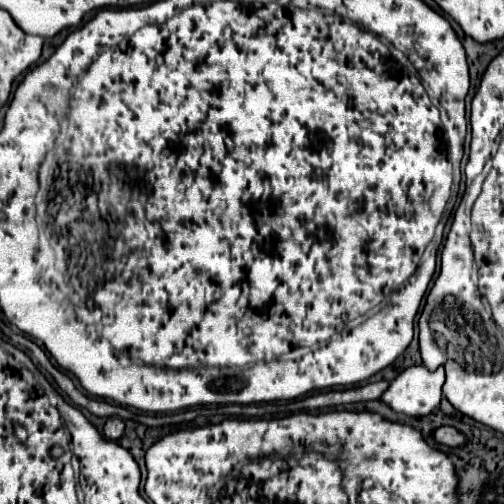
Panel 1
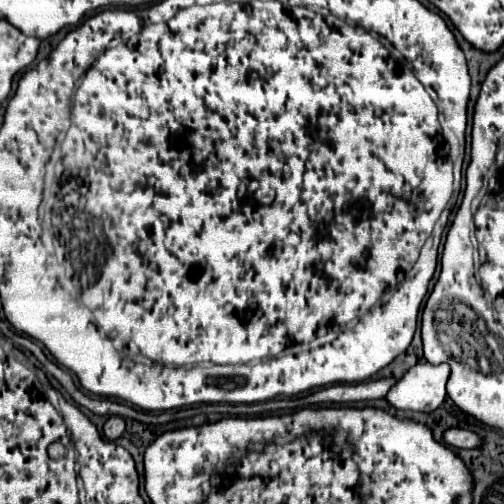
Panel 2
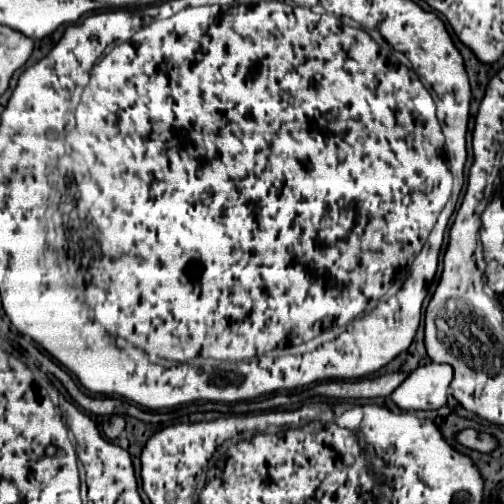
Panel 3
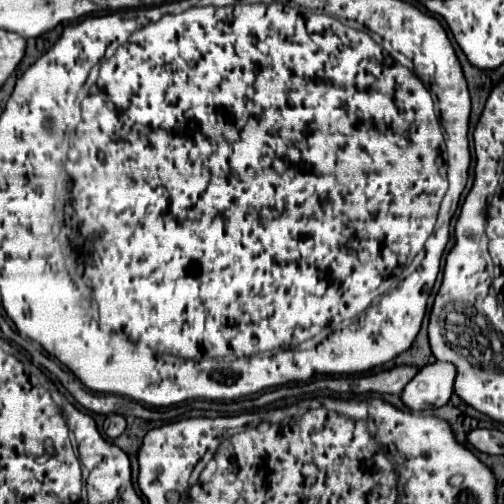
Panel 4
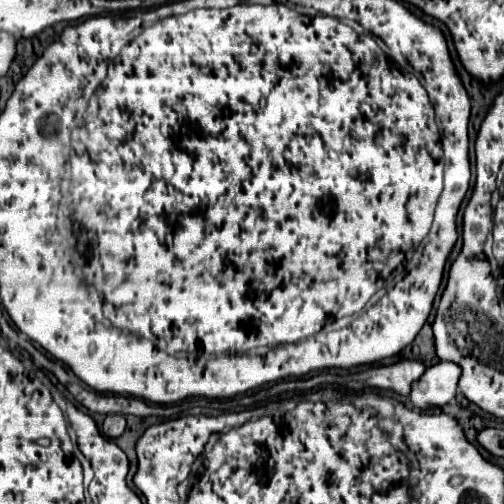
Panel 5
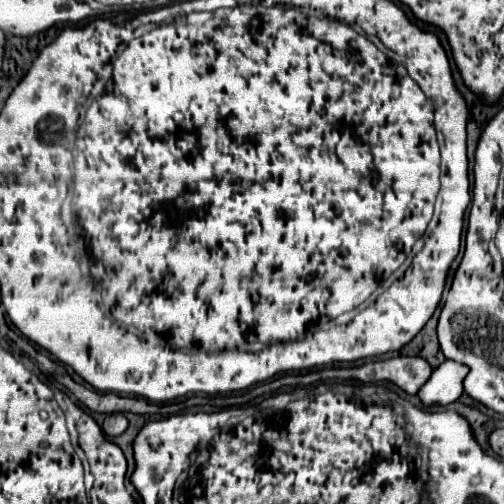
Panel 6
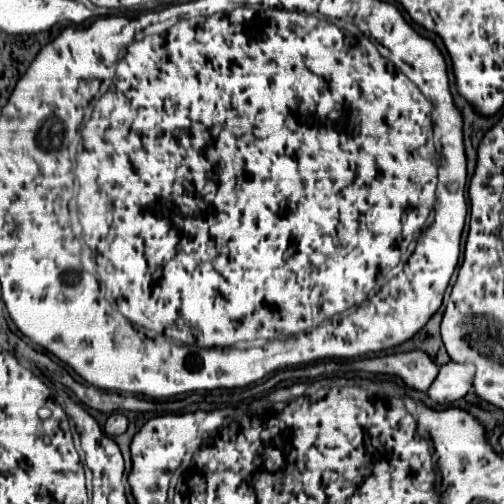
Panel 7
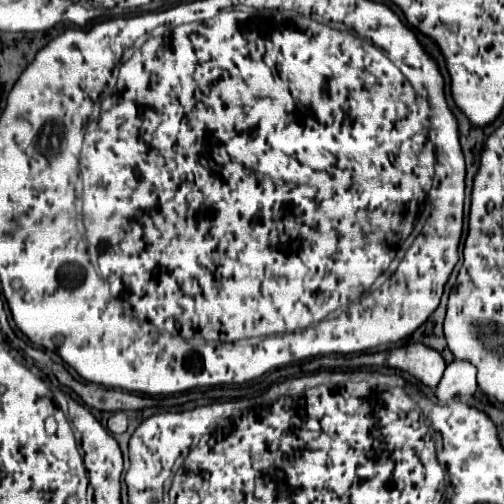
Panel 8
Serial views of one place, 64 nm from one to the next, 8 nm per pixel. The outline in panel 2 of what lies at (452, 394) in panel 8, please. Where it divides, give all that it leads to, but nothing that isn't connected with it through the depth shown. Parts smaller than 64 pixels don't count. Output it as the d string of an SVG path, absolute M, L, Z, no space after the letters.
M416 364L388 392L386 400L398 410L432 412L446 398L448 364Z

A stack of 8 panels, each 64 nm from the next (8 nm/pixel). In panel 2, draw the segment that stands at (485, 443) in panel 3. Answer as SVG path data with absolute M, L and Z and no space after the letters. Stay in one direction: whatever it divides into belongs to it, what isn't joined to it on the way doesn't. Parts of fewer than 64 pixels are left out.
M462 428L446 430L444 440L446 440L446 444L456 446L456 448L480 448L480 444L482 444L482 438L476 432L462 430Z

